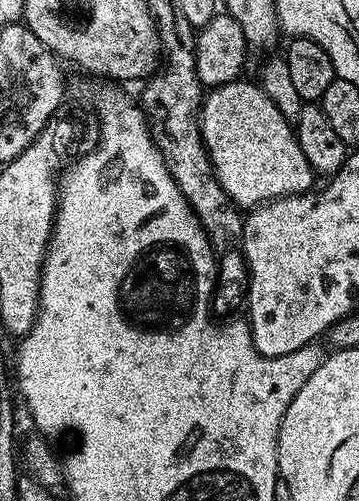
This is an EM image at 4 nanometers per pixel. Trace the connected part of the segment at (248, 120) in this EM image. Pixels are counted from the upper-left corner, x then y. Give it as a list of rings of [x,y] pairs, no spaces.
[[[238,81],[212,88],[201,100],[201,141],[213,164],[213,175],[225,190],[225,195],[239,209],[252,209],[284,195],[304,195],[314,186],[315,173],[299,149],[297,132],[290,120],[267,97],[267,93],[256,82]]]

